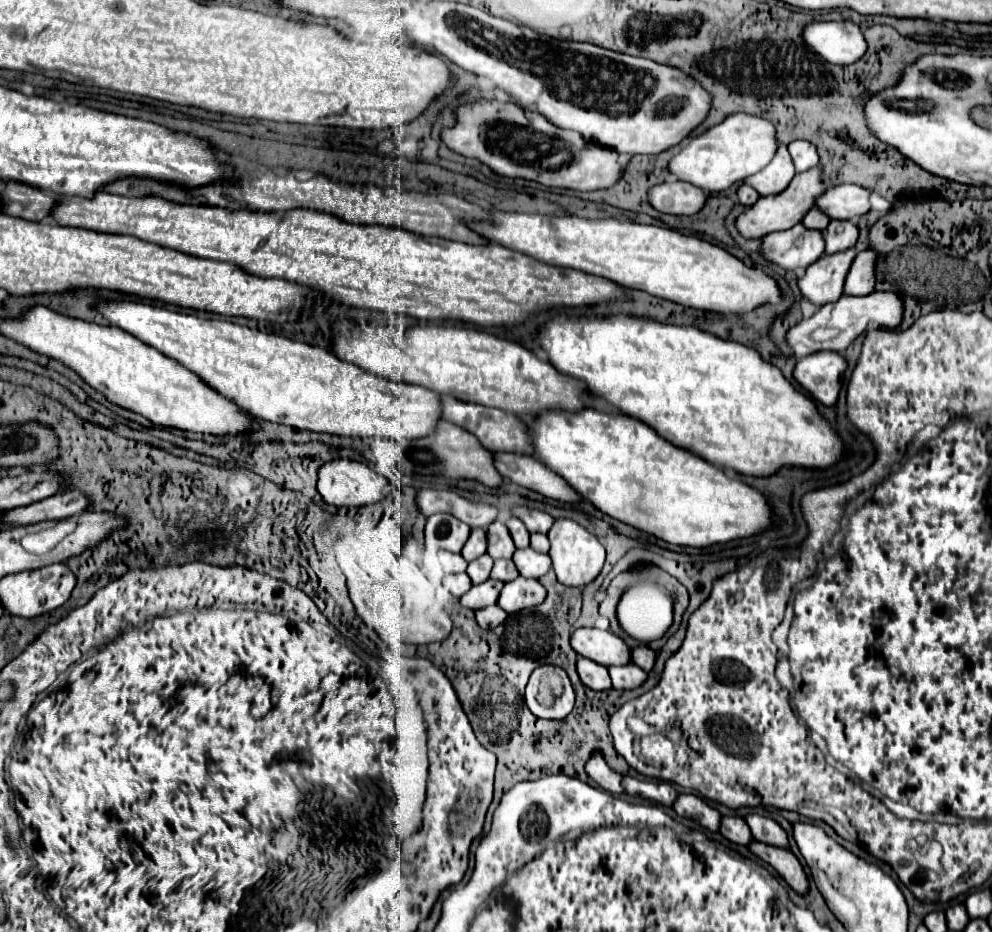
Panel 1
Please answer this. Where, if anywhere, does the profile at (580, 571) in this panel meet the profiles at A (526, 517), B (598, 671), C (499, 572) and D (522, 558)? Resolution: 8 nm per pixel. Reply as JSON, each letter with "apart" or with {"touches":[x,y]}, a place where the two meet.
{"A":{"touches":[551,527]},"B":"apart","C":"apart","D":{"touches":[550,559]}}

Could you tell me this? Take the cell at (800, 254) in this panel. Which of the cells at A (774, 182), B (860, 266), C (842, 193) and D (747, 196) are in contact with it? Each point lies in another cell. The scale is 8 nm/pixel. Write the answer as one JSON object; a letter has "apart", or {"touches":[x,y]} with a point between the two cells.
{"A":"apart","B":"apart","C":"apart","D":"apart"}

